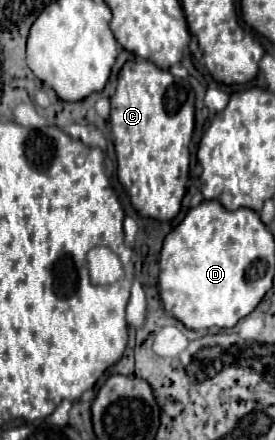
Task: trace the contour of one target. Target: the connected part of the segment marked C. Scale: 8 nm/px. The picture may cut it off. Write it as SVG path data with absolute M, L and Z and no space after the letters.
M127 61L119 73L117 91L111 97L109 125L117 153L117 179L121 185L131 185L129 197L133 207L151 219L173 219L181 209L185 195L185 181L189 173L189 143L195 127L195 95L185 79L173 77L169 71L159 69L151 61Z

